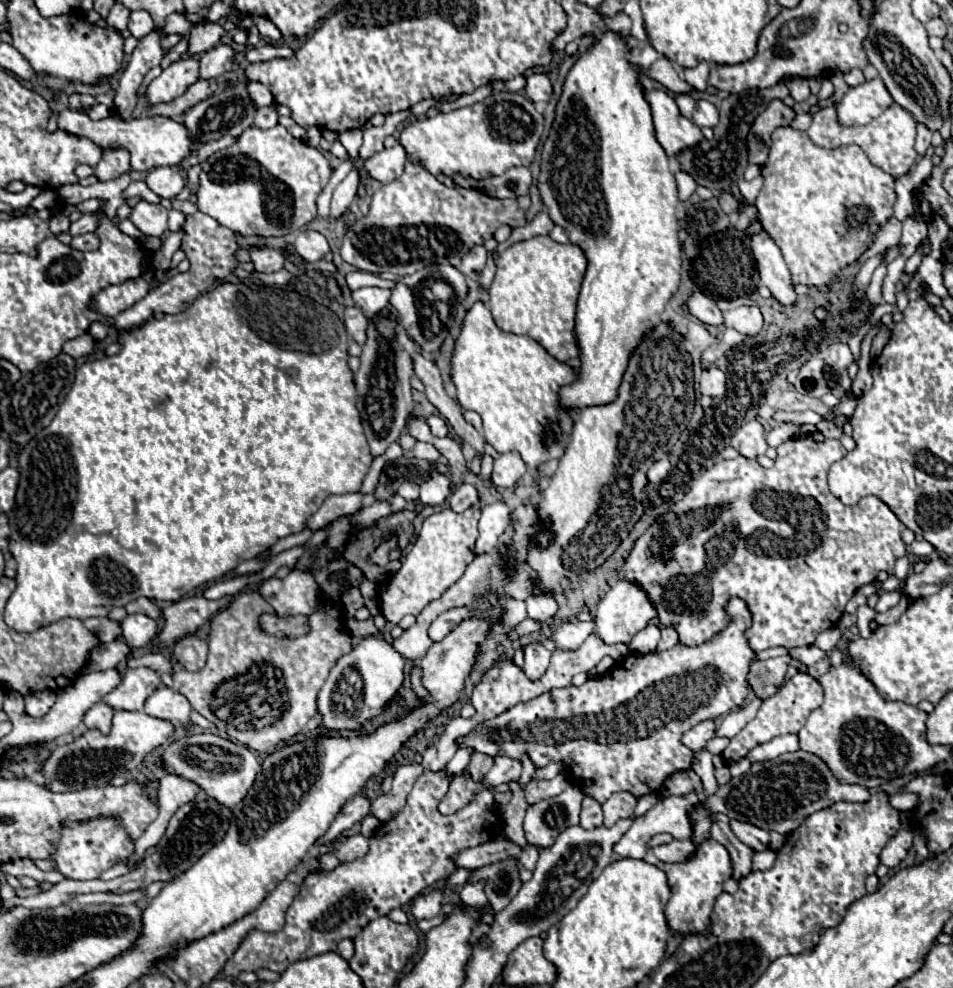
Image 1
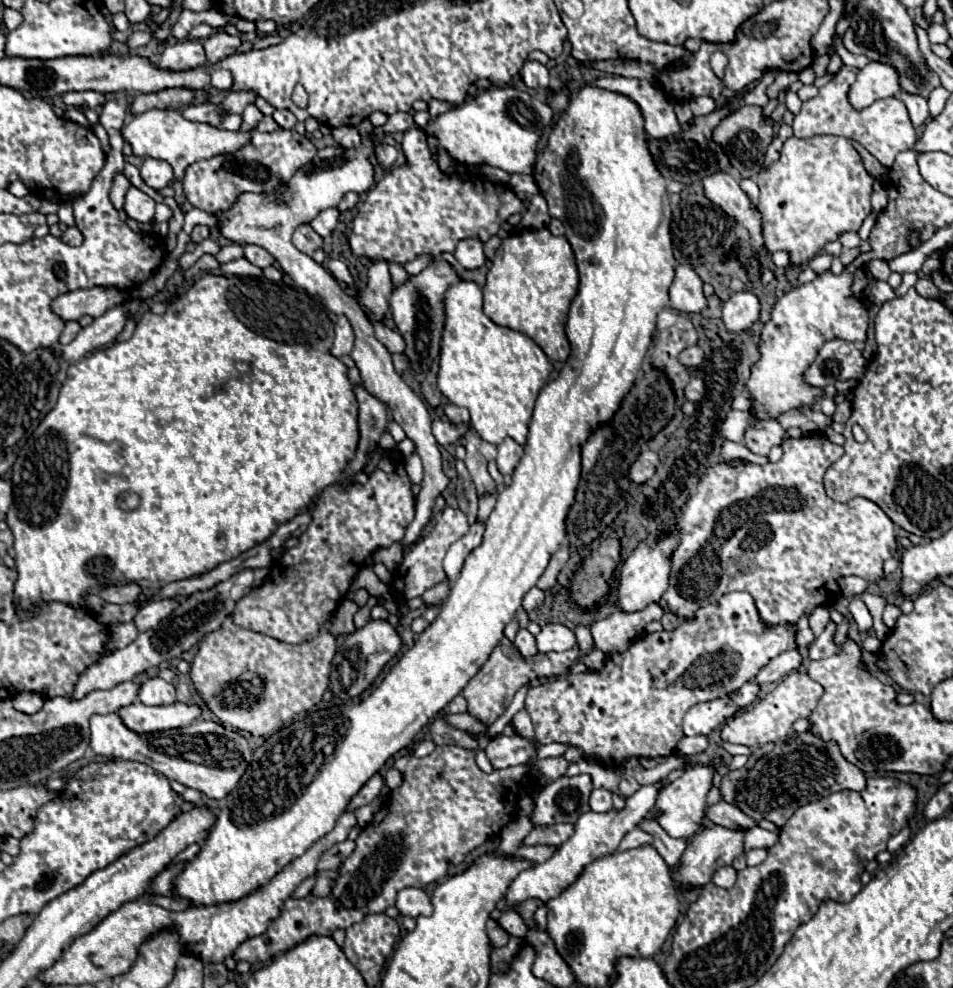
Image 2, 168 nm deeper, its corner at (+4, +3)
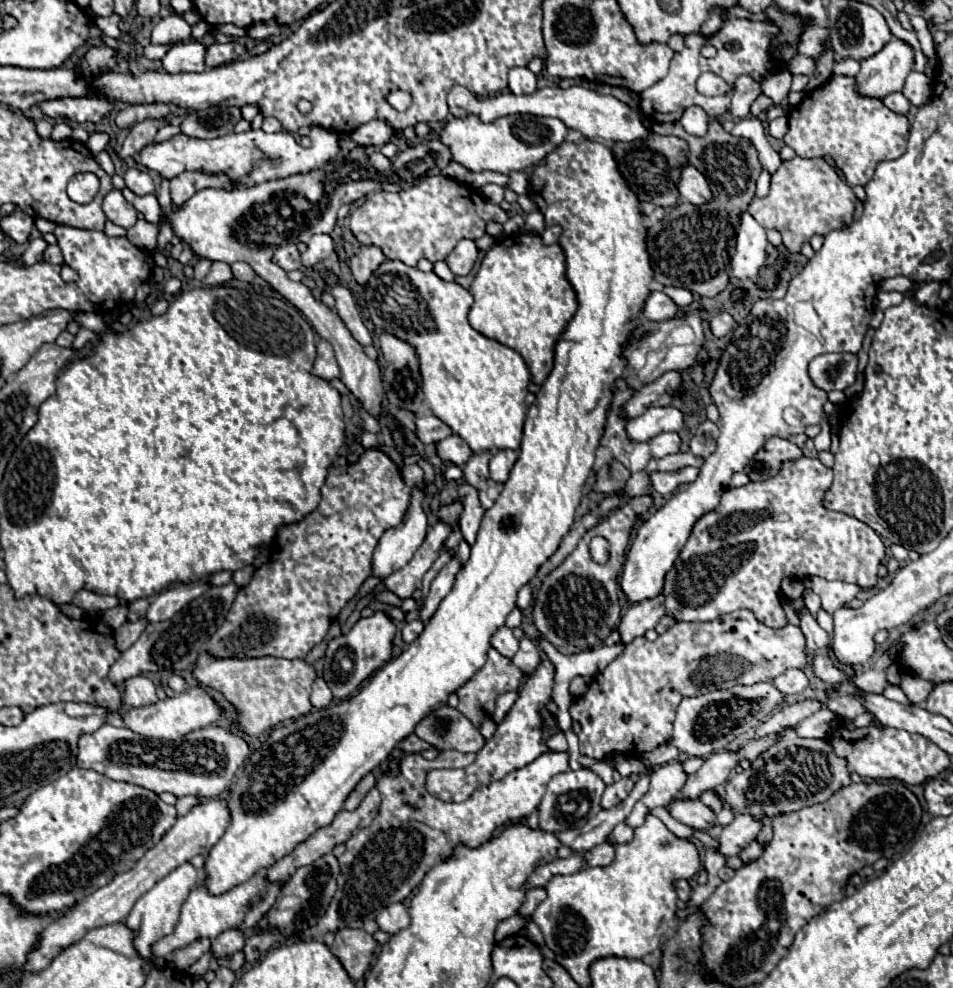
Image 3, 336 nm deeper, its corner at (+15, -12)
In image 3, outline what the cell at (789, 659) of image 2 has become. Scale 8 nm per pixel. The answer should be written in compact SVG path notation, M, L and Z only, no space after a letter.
M789 669L783 675L775 677L771 683L785 695L797 695L809 685L809 681L801 669Z

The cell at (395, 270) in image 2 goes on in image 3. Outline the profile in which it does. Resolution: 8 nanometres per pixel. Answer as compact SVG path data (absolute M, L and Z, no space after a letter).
M385 261L375 277L389 275L407 277L409 285L371 285L369 281L365 291L367 311L379 329L413 343L417 349L423 393L431 411L463 437L473 453L491 451L493 447L517 451L527 413L527 385L531 383L523 357L469 325L467 313L473 297L461 285L447 283L433 271L421 273L403 263Z

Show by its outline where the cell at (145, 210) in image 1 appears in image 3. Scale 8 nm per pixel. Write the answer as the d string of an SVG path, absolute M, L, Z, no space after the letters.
M113 189L105 199L103 199L103 211L109 221L113 221L119 227L133 227L137 223L137 209L121 195L121 191Z

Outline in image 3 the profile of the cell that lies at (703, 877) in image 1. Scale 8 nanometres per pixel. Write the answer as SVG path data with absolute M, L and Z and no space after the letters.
M737 815L733 823L725 825L719 837L717 851L727 857L737 857L759 833L763 823L757 823L755 819L749 819L749 815Z

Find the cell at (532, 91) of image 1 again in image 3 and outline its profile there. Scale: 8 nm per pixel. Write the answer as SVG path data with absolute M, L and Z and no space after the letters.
M527 67L509 71L509 89L513 95L531 95L537 89L537 77Z

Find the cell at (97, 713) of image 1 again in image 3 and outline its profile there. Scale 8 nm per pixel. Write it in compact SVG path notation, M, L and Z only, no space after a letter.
M107 723L95 733L79 737L77 767L99 771L115 781L141 785L157 795L169 791L177 797L193 795L199 799L215 799L227 791L247 755L247 743L221 727L203 727L191 731L185 739L161 741L141 737L125 727Z

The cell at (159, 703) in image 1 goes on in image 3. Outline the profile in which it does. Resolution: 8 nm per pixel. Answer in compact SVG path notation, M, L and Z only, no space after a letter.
M139 675L125 681L123 701L127 707L145 707L145 705L157 703L159 699L155 695L155 685L151 683L151 679Z

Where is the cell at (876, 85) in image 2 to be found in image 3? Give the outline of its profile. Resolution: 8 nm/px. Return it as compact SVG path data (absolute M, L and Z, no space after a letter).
M891 39L877 55L873 55L873 59L861 61L861 71L855 77L855 91L861 97L883 99L903 89L911 67L911 47L899 39Z

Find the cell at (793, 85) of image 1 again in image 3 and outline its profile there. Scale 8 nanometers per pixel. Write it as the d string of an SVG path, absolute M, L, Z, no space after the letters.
M777 117L769 123L769 133L777 139L781 139L787 133L787 117Z

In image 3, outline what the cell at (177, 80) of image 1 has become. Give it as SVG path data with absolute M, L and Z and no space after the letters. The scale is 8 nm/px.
M189 41L173 45L161 63L167 73L183 73L183 71L201 73L205 71L203 59L205 59L205 47L199 41Z

